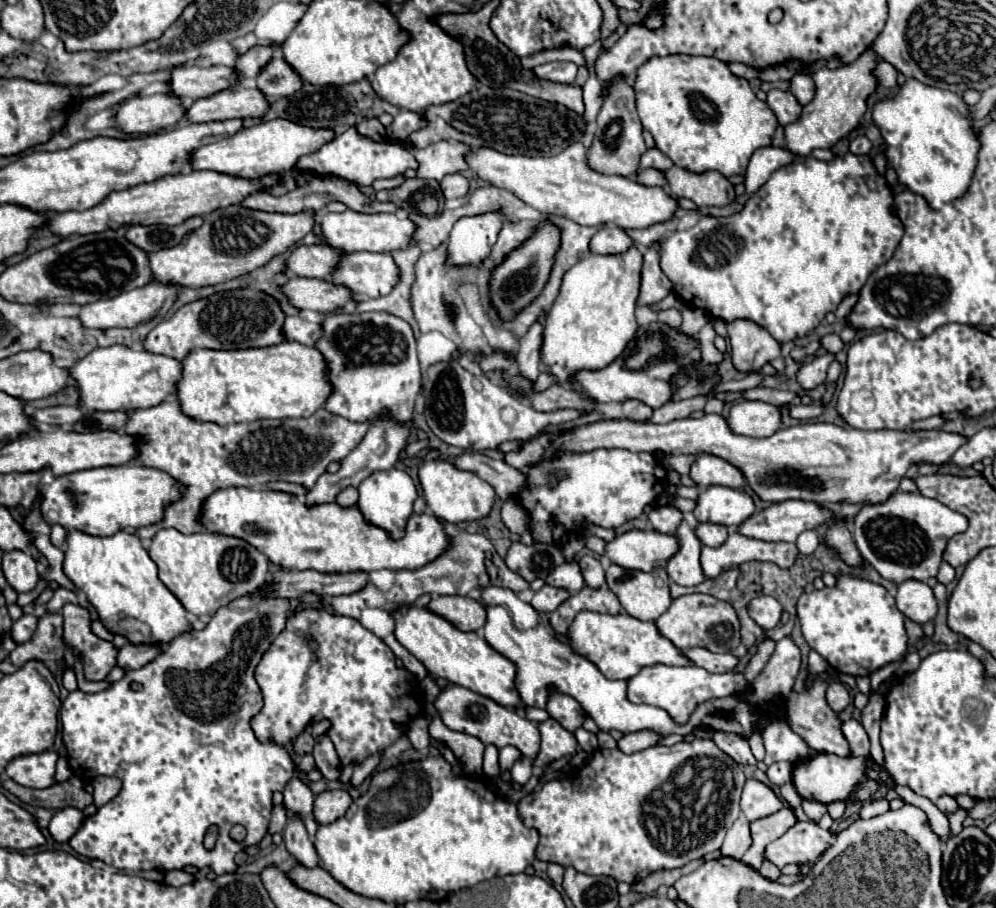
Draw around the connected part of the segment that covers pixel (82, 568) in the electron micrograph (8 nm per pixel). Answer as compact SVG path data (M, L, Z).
M120 530L114 536L100 538L90 536L86 532L68 532L66 534L66 550L64 550L64 574L76 584L76 588L84 590L88 602L98 610L100 620L108 630L114 634L124 634L134 644L148 644L148 642L160 642L168 644L178 634L188 630L186 610L180 604L180 600L160 582L158 568L148 556L148 552L142 548L136 534L130 534L128 530Z

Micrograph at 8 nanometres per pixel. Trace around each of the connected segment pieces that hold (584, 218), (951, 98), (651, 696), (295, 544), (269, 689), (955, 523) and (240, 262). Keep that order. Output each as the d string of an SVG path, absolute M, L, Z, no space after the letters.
M582 142L568 146L558 156L530 158L506 156L492 148L476 148L468 156L470 168L486 182L514 192L528 206L544 212L568 216L584 226L614 224L618 228L648 228L664 222L676 210L676 200L662 188L650 188L624 176L604 176L588 168Z
M906 80L894 98L874 106L872 116L882 130L888 164L914 194L924 196L932 208L938 208L966 192L980 144L968 118L968 106L958 94L926 86L918 80Z
M654 664L648 668L642 668L640 674L628 680L628 700L634 704L652 704L658 708L664 708L670 712L670 716L684 724L690 716L690 712L696 708L696 704L712 698L726 698L732 694L738 694L746 690L746 680L742 674L710 674L704 668L698 666L666 666L666 664Z
M224 488L206 498L202 510L202 522L208 532L228 534L250 542L262 554L270 558L272 564L284 570L316 570L322 574L340 574L340 572L372 572L372 570L416 570L434 562L442 552L450 548L450 536L442 520L432 514L412 514L406 524L406 534L394 540L386 530L370 524L358 506L342 508L340 504L314 504L314 508L306 508L306 502L288 492L276 490L252 490L252 488Z
M306 608L292 612L286 618L286 628L274 638L274 644L258 662L254 676L264 698L262 712L258 712L250 724L258 740L288 746L306 730L308 724L330 720L332 726L326 734L332 740L342 766L358 766L368 756L384 754L392 744L402 740L412 716L422 710L418 704L420 688L416 684L416 676L406 668L396 666L394 652L358 620L342 614L330 614L326 610Z
M894 492L894 496L890 496L890 500L886 500L886 504L864 504L860 508L860 512L854 518L854 540L856 546L860 550L860 554L864 556L864 560L874 566L878 570L878 574L894 584L904 582L904 580L928 580L932 576L936 576L938 566L942 562L942 552L946 542L958 534L964 532L968 526L966 516L950 510L948 506L940 504L938 500L926 498L918 492Z
M242 206L218 208L206 214L204 224L198 230L186 234L182 244L150 254L150 268L154 272L154 278L160 282L172 282L190 288L212 286L266 266L272 260L272 256L284 254L312 230L312 212L270 214Z

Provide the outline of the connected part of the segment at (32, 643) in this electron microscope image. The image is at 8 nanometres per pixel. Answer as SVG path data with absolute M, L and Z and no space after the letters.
M46 612L42 618L38 618L34 636L12 650L10 662L20 666L32 658L42 662L52 662L60 660L64 656L64 650L66 646L62 640L62 614Z

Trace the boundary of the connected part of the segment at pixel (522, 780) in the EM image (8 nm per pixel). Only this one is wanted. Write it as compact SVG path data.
M518 758L516 762L514 762L514 766L512 766L512 780L516 782L516 784L520 784L520 786L524 786L528 780L530 780L530 776L532 776L532 760L530 758Z

